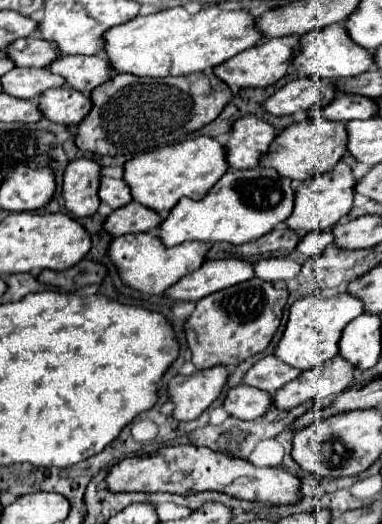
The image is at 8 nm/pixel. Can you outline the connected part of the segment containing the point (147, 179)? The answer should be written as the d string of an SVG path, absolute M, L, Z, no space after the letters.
M196 136L138 154L128 160L124 168L124 180L132 190L132 198L158 214L168 214L184 196L190 196L192 200L204 198L204 194L208 194L208 190L226 174L228 162L224 160L224 146L216 138Z

